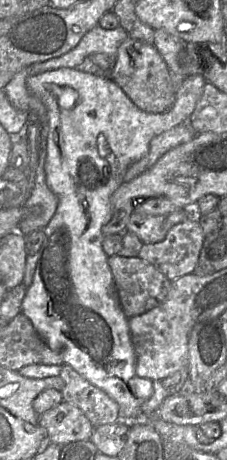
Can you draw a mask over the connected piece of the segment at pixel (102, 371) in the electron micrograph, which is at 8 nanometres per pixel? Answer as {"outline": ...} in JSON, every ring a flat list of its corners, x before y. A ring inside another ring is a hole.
{"outline":[[59,68,59,69,56,69,56,70,51,70,51,71,46,71,46,72,40,73,40,74,31,75,26,80,26,86,27,86,27,89,29,90,29,92,33,96,35,96,37,99,39,99,42,102,42,104,44,105,44,107,45,107,46,120,47,120,47,125,48,125,48,135,47,135,47,142,46,142,46,158,45,158,45,162,44,162,44,171,45,171,45,177,46,177,46,185,56,195,57,200,58,200,58,204,57,204,55,214,53,215,53,217,51,218,49,223,43,229,45,239,43,241,43,244,42,244,41,248,36,253,37,262,36,262,36,267,35,267,35,271,34,271,34,275,33,275,33,280,32,280,31,284,27,287,25,296,24,296,23,300,22,300,21,313,24,314,31,321,33,327,35,328,35,330,37,331,39,336,45,341,45,343,49,346,49,348,51,350,56,352,62,358,63,363,71,366,81,376,83,376,87,381,89,381,94,386,100,388,109,397,111,397,119,406,120,420,129,422,131,424,149,424,148,423,149,420,150,420,149,417,150,416,156,416,156,415,145,415,142,412,142,403,143,403,143,401,136,398,132,394,132,392,130,391,130,387,131,387,131,384,129,383,130,379,133,378,133,377,136,377,136,373,135,373,135,366,136,366,135,351,134,351,134,347,133,347,133,344,132,344,132,341,131,341,129,325,128,325,128,318,123,313,123,310,122,310,122,308,120,306,120,303,119,303,119,300,118,300,118,297,117,297,117,293,116,293,116,289,115,289,115,285,114,285,114,280,113,280,113,275,112,275,111,269,110,269,109,264,108,264,108,258,109,257,105,254,105,252,103,251,103,248,102,248,102,240,104,238,104,235,102,234,101,229,102,229,103,225,106,224,109,221,109,219,111,218,111,214,112,214,111,196,117,190,117,188,124,182,123,178,124,178,124,175,125,175,127,169,133,163,139,161,140,159,142,159,147,154,147,152,149,150,151,140,154,137,156,137,157,135,159,135,159,134,161,134,161,133,163,133,165,131,168,131,168,130,170,130,170,129,172,129,172,128,174,128,174,127,176,127,178,125,187,123,189,117,191,116,191,114,193,113,193,111,195,109,196,103,198,102,198,100,200,99,200,97,201,97,202,93,203,93,203,89,204,89,205,84,206,84,206,80,205,80,203,75,195,75,195,76,185,78,183,81,181,81,181,83,179,83,179,87,178,87,178,89,176,91,176,94,175,94,175,101,174,101,172,107,170,108,170,110,168,110,167,112,161,113,161,114,155,114,155,113,148,113,148,112,145,112,145,111,142,111,141,109,139,109,129,99,129,97,124,93,124,91,113,80,111,80,111,78,109,76,101,76,100,77,100,76,96,76,96,75,93,75,93,74,90,74,90,73,82,72,82,71,78,70,77,68]]}

